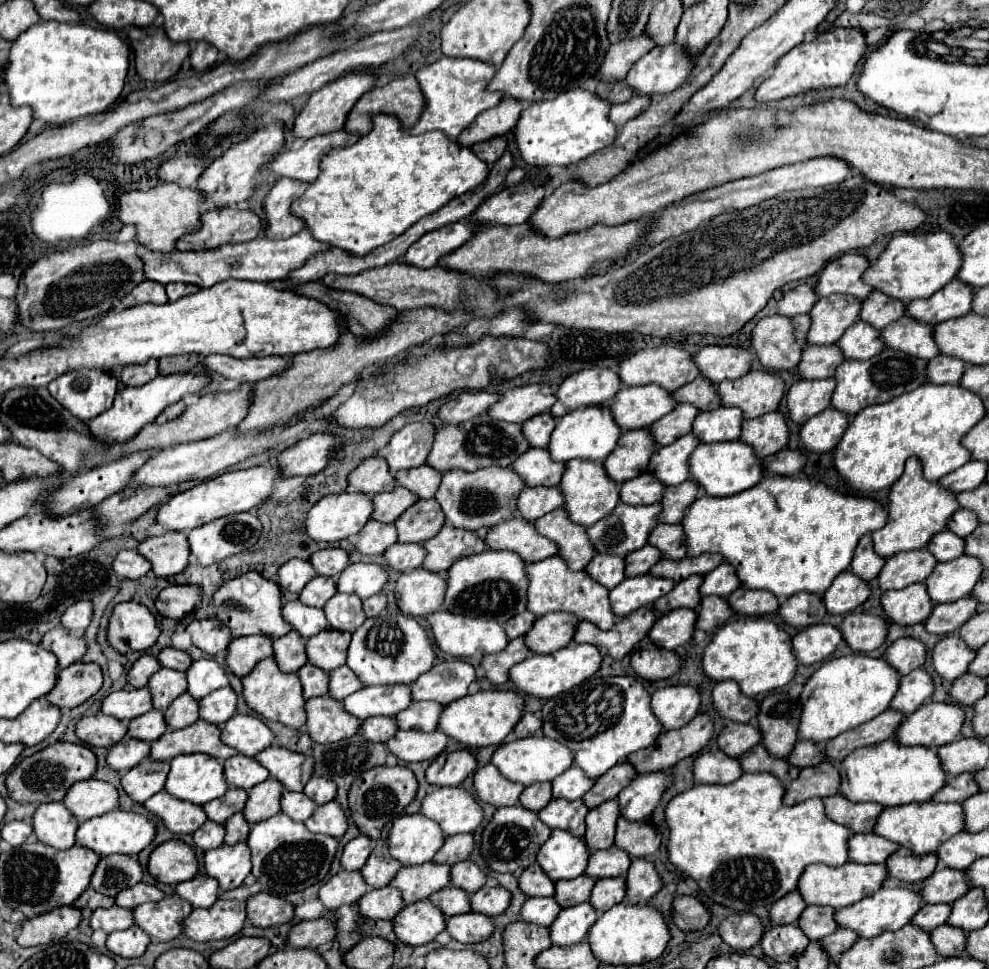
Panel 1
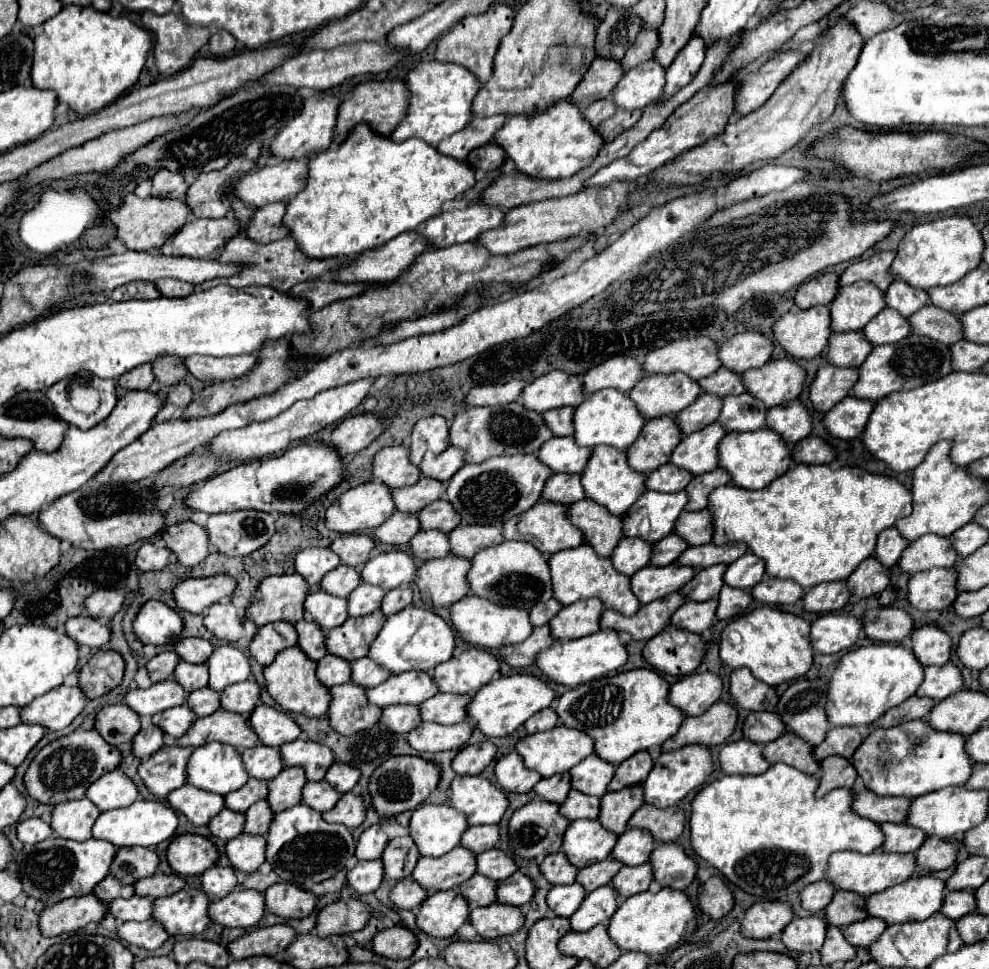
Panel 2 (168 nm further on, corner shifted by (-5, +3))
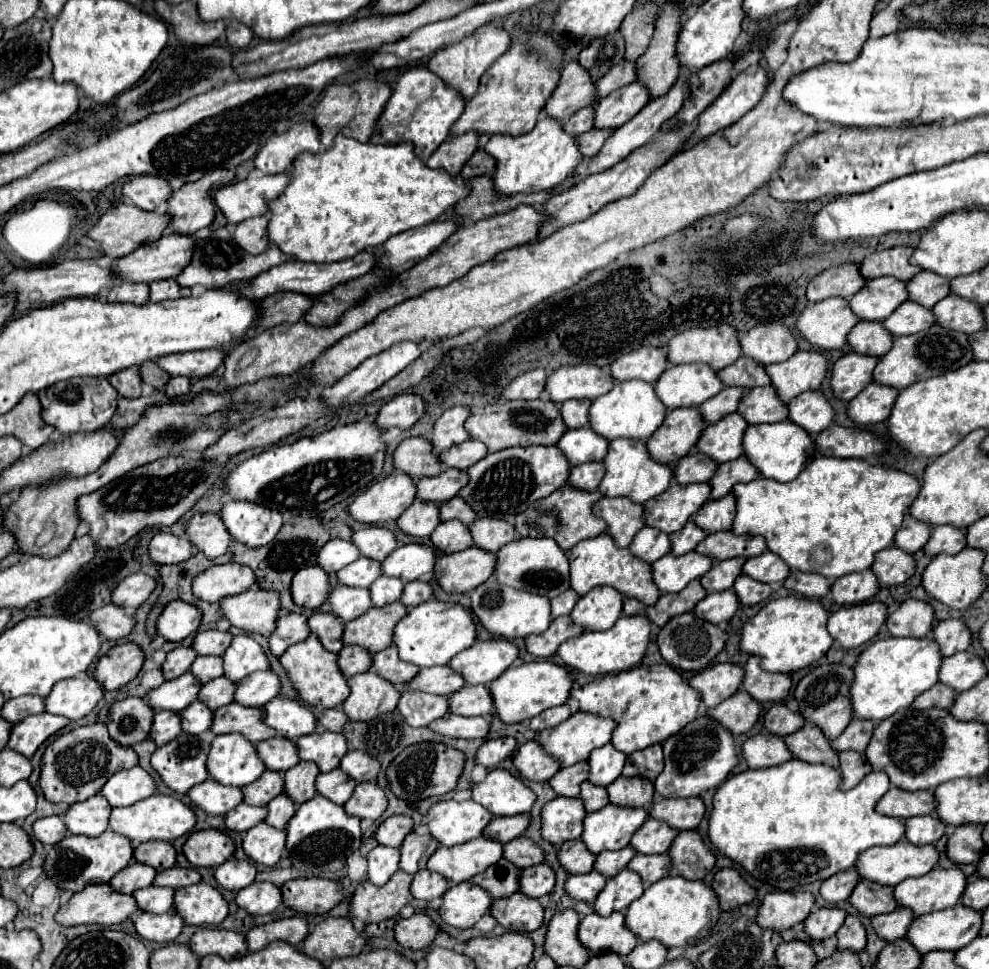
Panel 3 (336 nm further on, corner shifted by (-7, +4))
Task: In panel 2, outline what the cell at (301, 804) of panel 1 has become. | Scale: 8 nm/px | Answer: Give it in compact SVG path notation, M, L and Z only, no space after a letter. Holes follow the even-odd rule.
M325 780L307 782L303 788L303 802L317 812L331 810L339 798L341 798L341 794L333 786L329 786Z

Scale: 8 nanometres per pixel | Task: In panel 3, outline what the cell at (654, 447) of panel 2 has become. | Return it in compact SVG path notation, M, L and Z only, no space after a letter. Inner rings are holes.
M695 407L667 411L657 433L645 441L651 459L665 465L679 461L693 449L703 427L705 423Z

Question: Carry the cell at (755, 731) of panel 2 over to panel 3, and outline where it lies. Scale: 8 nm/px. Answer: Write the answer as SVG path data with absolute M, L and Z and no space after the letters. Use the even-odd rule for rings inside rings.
M777 703L777 705L767 709L763 727L773 735L785 737L785 735L795 733L797 729L801 729L803 723L805 721L803 721L803 717L799 713L791 713L783 703Z

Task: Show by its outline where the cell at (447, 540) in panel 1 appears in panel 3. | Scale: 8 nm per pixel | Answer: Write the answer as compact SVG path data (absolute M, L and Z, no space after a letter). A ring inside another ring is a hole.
M477 519L475 523L469 525L469 531L473 537L473 545L483 551L489 551L489 553L497 553L497 549L501 549L501 545L507 545L509 541L517 539L513 525L509 525L505 521Z

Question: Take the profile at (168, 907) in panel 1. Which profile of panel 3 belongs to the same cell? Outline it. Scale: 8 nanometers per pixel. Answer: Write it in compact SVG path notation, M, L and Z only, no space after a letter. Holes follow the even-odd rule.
M205 883L177 889L173 909L185 925L219 925L227 917L227 901L215 887Z

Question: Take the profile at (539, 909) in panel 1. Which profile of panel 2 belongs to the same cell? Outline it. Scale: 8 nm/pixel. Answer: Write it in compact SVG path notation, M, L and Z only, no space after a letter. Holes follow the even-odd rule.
M577 882L561 884L561 886L551 888L551 892L547 896L547 904L553 910L553 914L569 918L581 906L585 896L587 896L587 892Z

